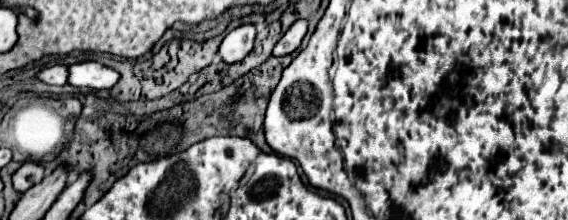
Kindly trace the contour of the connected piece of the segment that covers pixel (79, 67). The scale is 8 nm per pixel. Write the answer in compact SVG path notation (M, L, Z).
M86 60L68 66L68 84L76 88L94 88L94 90L110 90L118 82L120 74L100 62Z

